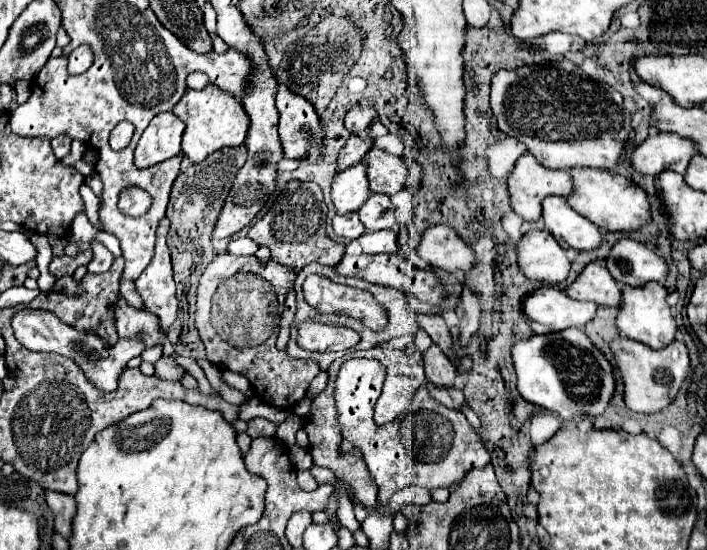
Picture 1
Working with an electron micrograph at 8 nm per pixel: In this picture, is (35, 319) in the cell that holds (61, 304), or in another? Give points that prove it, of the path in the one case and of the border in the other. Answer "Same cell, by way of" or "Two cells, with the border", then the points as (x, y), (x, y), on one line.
Two cells, with the border (27, 307), (35, 310), (49, 311), (56, 319), (62, 321), (64, 325), (69, 325), (81, 332), (91, 331), (94, 332), (94, 335), (103, 338)

